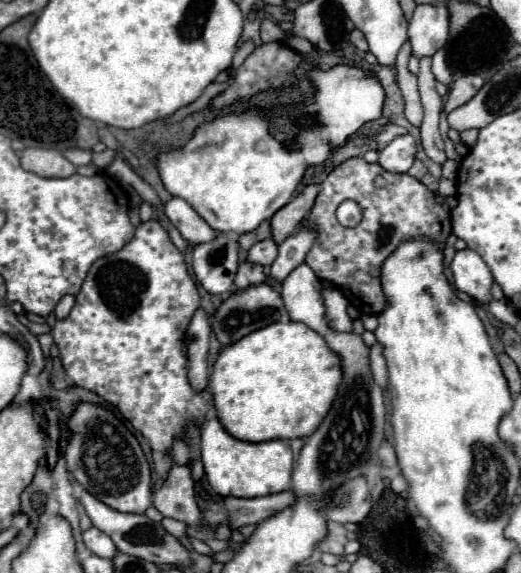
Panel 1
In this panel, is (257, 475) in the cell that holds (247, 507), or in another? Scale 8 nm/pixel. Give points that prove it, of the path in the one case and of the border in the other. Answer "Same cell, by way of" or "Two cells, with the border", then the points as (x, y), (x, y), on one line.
Two cells, with the border (237, 498), (256, 498), (270, 496), (271, 494), (278, 494), (279, 492), (289, 491)

